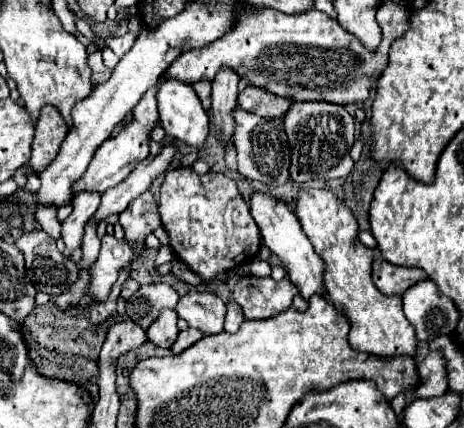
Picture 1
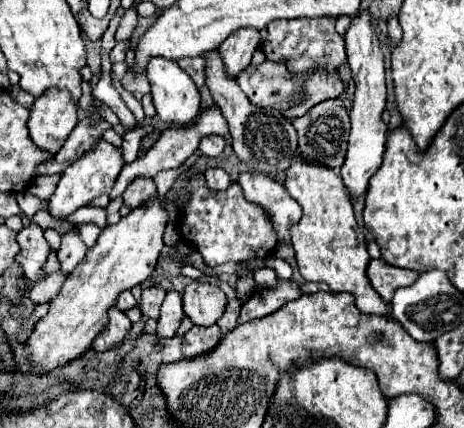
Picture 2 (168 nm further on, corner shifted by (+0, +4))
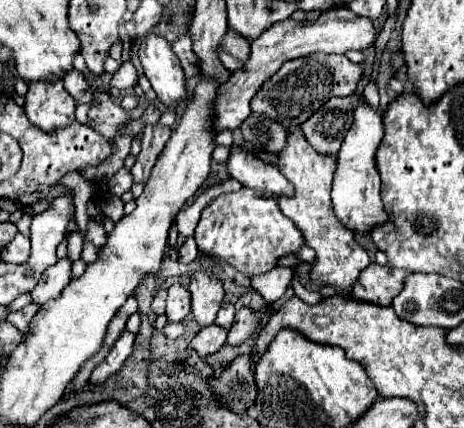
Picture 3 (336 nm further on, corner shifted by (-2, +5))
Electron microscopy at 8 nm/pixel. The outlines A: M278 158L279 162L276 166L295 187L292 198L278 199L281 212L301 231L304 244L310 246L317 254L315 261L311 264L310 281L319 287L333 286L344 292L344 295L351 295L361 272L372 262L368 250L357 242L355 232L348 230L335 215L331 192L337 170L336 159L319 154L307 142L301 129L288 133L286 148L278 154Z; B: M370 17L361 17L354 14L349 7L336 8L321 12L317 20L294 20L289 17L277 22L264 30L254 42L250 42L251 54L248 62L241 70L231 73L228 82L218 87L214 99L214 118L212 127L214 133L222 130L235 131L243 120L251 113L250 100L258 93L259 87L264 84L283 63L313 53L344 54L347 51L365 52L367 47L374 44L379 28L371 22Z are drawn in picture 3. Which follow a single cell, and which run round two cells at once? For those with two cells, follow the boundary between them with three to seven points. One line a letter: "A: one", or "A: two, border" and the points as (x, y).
A: one
B: one

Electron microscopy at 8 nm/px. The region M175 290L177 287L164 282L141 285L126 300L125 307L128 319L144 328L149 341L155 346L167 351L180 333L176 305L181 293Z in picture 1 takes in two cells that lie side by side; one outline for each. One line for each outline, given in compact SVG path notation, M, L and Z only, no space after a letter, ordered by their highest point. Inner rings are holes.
M164 282L139 286L137 292L126 300L125 311L128 319L146 330L158 319L161 311L176 310L181 293L175 290L177 287L171 287Z
M164 309L161 311L158 319L146 329L149 341L152 341L155 346L169 351L177 340L178 333L180 333L180 329L177 328L177 320L178 313L176 310Z

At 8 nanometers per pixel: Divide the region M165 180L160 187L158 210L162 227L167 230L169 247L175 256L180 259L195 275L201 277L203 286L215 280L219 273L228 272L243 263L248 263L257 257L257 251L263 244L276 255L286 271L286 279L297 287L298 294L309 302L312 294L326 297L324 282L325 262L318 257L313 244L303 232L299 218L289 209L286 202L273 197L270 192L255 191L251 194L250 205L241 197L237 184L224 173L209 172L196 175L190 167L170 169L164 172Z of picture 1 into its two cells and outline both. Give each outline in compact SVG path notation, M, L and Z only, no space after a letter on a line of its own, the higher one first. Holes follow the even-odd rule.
M190 167L170 169L164 175L158 210L162 227L167 230L168 245L178 259L201 277L203 286L215 280L219 273L257 257L262 245L259 226L233 179L212 169L196 175Z
M255 191L250 198L250 212L253 220L259 226L262 244L276 255L286 271L286 279L297 287L298 294L309 302L312 294L326 297L324 282L325 262L318 257L313 244L303 232L299 218L289 209L286 202L273 197L270 192Z

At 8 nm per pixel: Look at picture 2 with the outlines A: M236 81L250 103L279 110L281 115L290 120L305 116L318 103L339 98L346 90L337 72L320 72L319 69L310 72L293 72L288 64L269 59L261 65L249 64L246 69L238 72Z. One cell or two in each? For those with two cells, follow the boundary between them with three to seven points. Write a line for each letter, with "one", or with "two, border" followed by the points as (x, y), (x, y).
A: one

